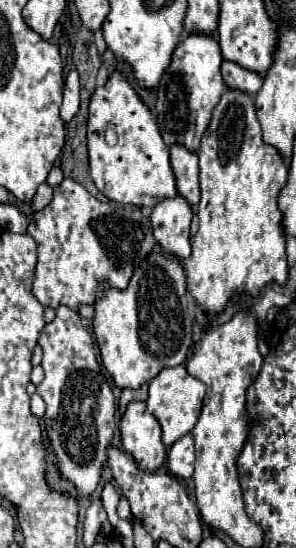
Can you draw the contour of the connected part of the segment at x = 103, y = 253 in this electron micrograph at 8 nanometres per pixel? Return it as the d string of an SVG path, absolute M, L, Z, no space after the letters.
M65 177L57 187L53 201L45 205L41 211L35 211L29 219L27 233L37 241L39 261L33 279L33 295L53 309L59 305L67 305L69 309L79 309L81 305L95 305L97 299L103 297L107 289L127 289L133 271L139 261L151 253L155 247L151 221L141 213L139 207L121 207L97 201L85 187L77 181Z

